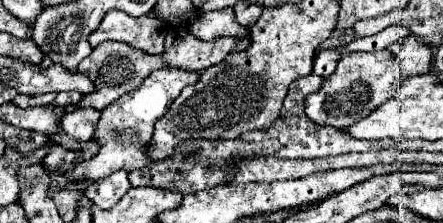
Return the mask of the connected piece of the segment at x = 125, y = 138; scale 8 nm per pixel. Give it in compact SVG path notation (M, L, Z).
M164 69L164 71L150 73L138 89L134 89L132 93L126 93L124 97L120 97L118 101L114 101L106 109L102 109L102 117L100 117L98 129L94 133L94 139L100 143L100 151L92 159L82 161L74 167L72 161L78 159L76 151L66 151L60 145L48 145L50 153L44 159L44 167L46 169L54 169L54 167L64 169L64 173L70 177L70 181L82 181L82 183L92 183L92 181L104 179L120 169L124 169L124 171L142 169L148 163L146 147L152 139L154 123L168 111L174 97L178 97L178 93L184 87L194 85L198 79L200 79L200 73L188 73L182 69Z

